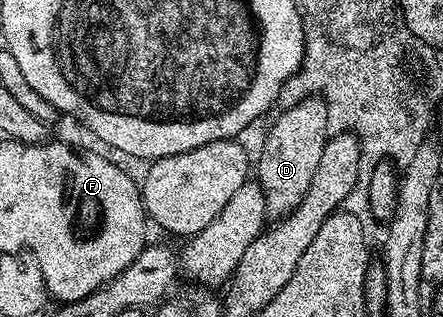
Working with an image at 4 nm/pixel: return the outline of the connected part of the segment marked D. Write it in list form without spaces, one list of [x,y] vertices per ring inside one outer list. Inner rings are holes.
[[[309,96],[298,105],[284,108],[282,112],[279,118],[271,121],[263,150],[257,154],[257,180],[263,188],[267,216],[271,219],[287,216],[297,207],[297,203],[301,203],[301,199],[305,199],[305,191],[309,191],[309,183],[313,183],[313,175],[317,175],[317,163],[321,163],[321,151],[325,151],[329,136],[327,105],[322,97]]]

